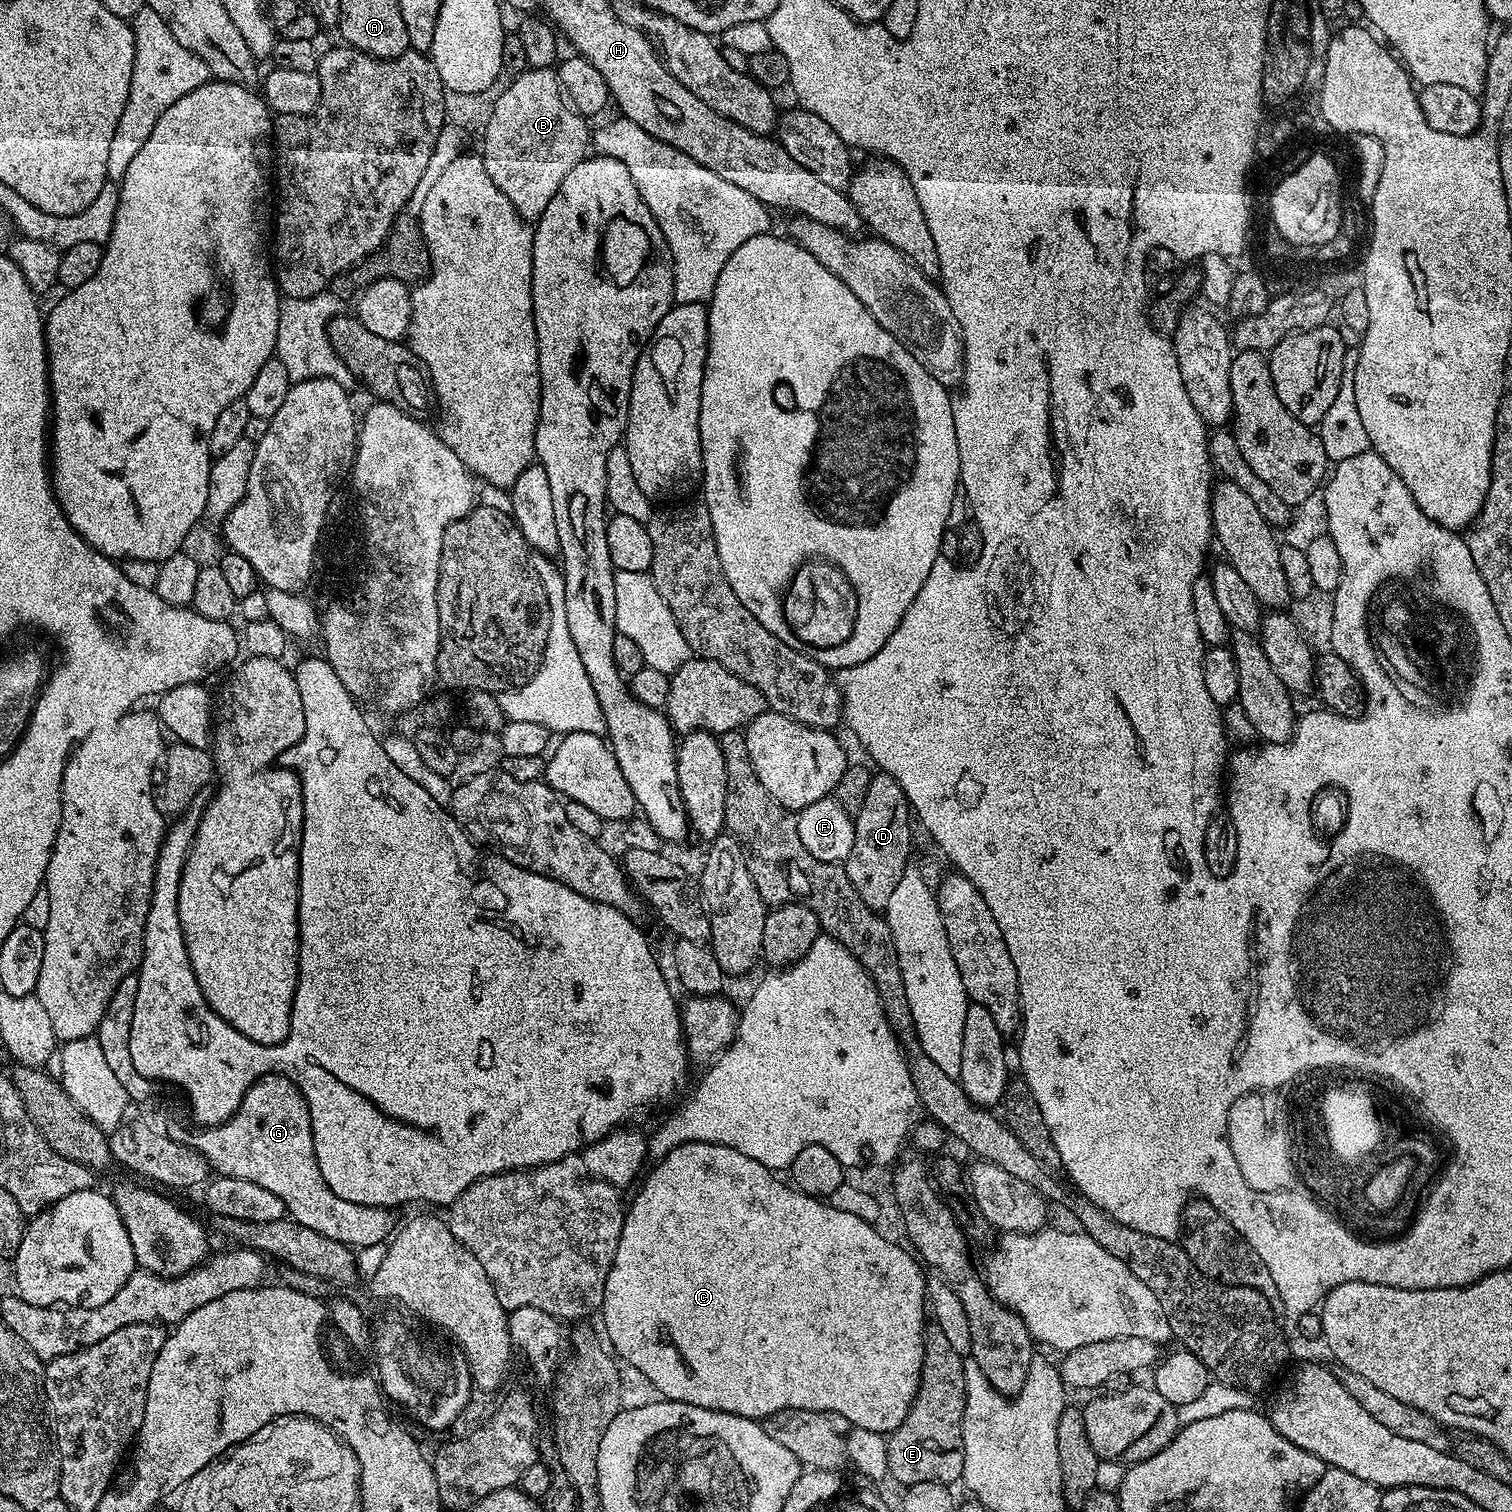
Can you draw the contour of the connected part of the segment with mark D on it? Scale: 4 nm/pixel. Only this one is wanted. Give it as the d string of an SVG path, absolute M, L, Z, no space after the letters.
M873 775L870 790L866 790L866 802L862 802L860 811L855 813L854 846L850 846L850 854L842 862L842 867L850 878L850 886L858 890L858 898L862 898L862 902L866 902L866 906L877 914L887 909L905 868L909 867L911 823L910 805L902 786L890 775Z

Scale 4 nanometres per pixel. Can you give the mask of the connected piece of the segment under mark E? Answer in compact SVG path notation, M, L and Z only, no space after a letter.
M932 1322L925 1327L920 1388L902 1426L887 1437L888 1476L901 1486L918 1482L952 1486L963 1477L963 1411L967 1408L964 1359L962 1353L950 1346L946 1334L942 1334L942 1326Z

